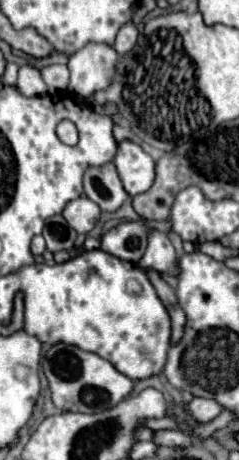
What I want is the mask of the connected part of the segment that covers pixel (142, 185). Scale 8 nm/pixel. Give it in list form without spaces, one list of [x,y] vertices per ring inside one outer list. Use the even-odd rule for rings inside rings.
[[[123,140],[113,162],[117,166],[123,188],[131,196],[137,196],[151,188],[155,180],[155,160],[141,144],[133,140]]]

